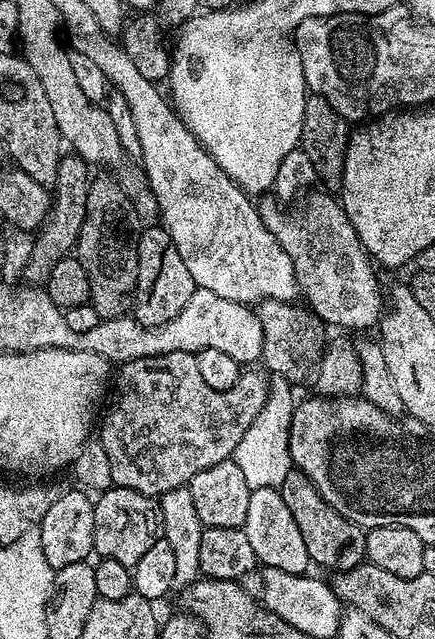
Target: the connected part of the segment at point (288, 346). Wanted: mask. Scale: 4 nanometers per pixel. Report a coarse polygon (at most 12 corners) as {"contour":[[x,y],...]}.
{"contour":[[262,300],[261,360],[296,382],[320,365],[323,322],[304,303]]}

